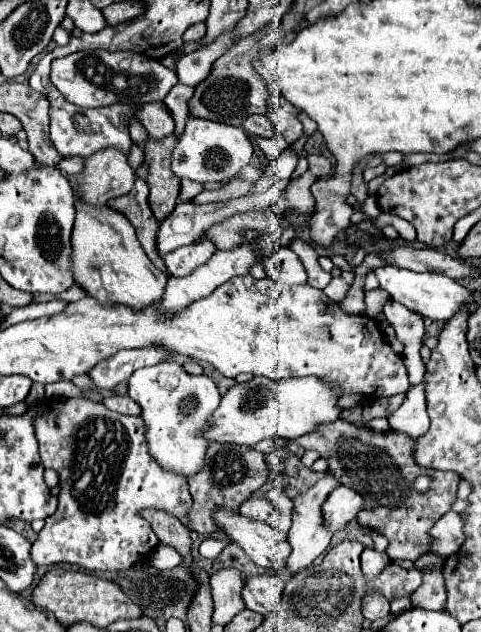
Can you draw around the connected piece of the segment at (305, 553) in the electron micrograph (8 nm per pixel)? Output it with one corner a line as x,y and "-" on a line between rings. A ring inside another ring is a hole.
326,473
324,479
320,479
314,487
310,487
308,491
304,493
298,493
298,497
292,499
294,507
292,507
292,527
288,531
288,543
292,545
292,555
288,559
288,569
284,573
284,581
288,581
292,575
296,575
298,571
310,567
314,563
314,559
318,555
322,555
326,551
326,547
330,545
330,539
332,539
332,533
326,529
324,521
322,521
322,503
326,501
328,493
336,487
336,479
332,473

